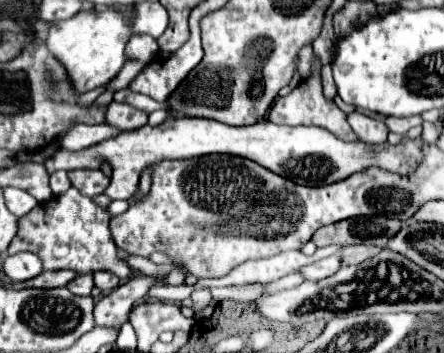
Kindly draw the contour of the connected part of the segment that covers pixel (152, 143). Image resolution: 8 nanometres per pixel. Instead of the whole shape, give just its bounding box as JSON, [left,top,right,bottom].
[43,117,421,199]

